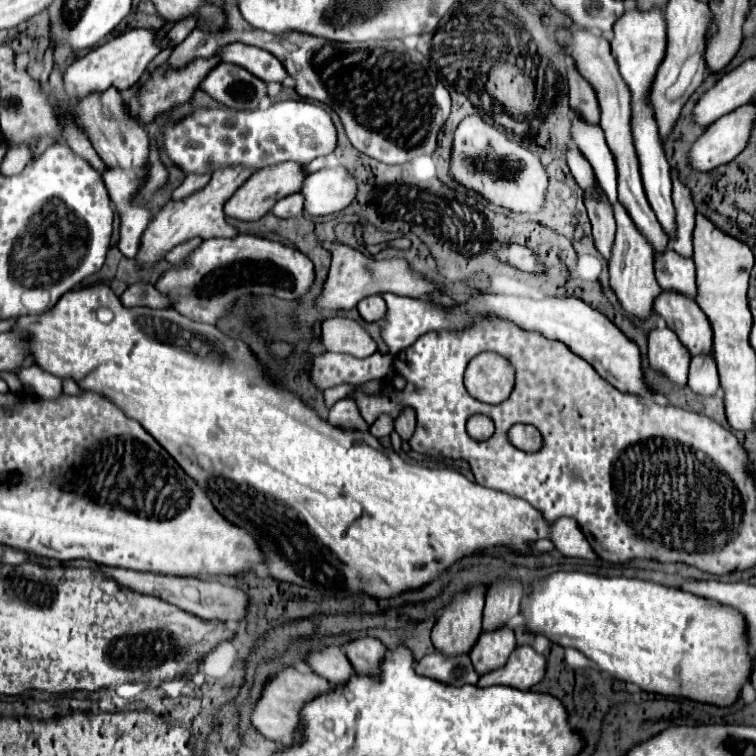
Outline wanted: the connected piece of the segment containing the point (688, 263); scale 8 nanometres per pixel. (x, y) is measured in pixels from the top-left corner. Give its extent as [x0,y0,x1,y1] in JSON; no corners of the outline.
[654,246,696,298]

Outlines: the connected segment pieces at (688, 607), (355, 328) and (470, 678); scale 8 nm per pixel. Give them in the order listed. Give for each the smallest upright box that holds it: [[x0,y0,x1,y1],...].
[[522,572,754,708],[321,318,378,358],[416,652,480,686]]

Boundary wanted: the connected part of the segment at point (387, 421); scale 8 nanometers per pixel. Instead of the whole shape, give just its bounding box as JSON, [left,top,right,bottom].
[369,414,394,439]

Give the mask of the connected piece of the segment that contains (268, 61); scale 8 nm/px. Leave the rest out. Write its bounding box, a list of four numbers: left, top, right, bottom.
[220,42,288,82]

